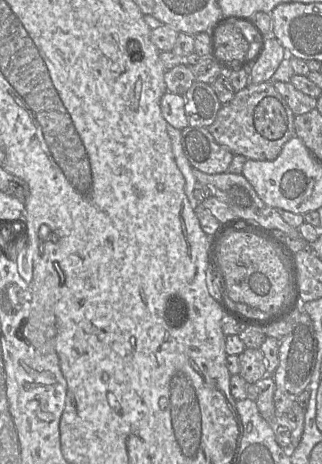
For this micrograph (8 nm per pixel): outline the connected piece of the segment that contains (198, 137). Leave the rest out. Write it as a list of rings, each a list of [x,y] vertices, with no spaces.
[[[187,126],[181,130],[181,142],[193,168],[207,174],[228,172],[234,154],[218,144],[207,127]]]

